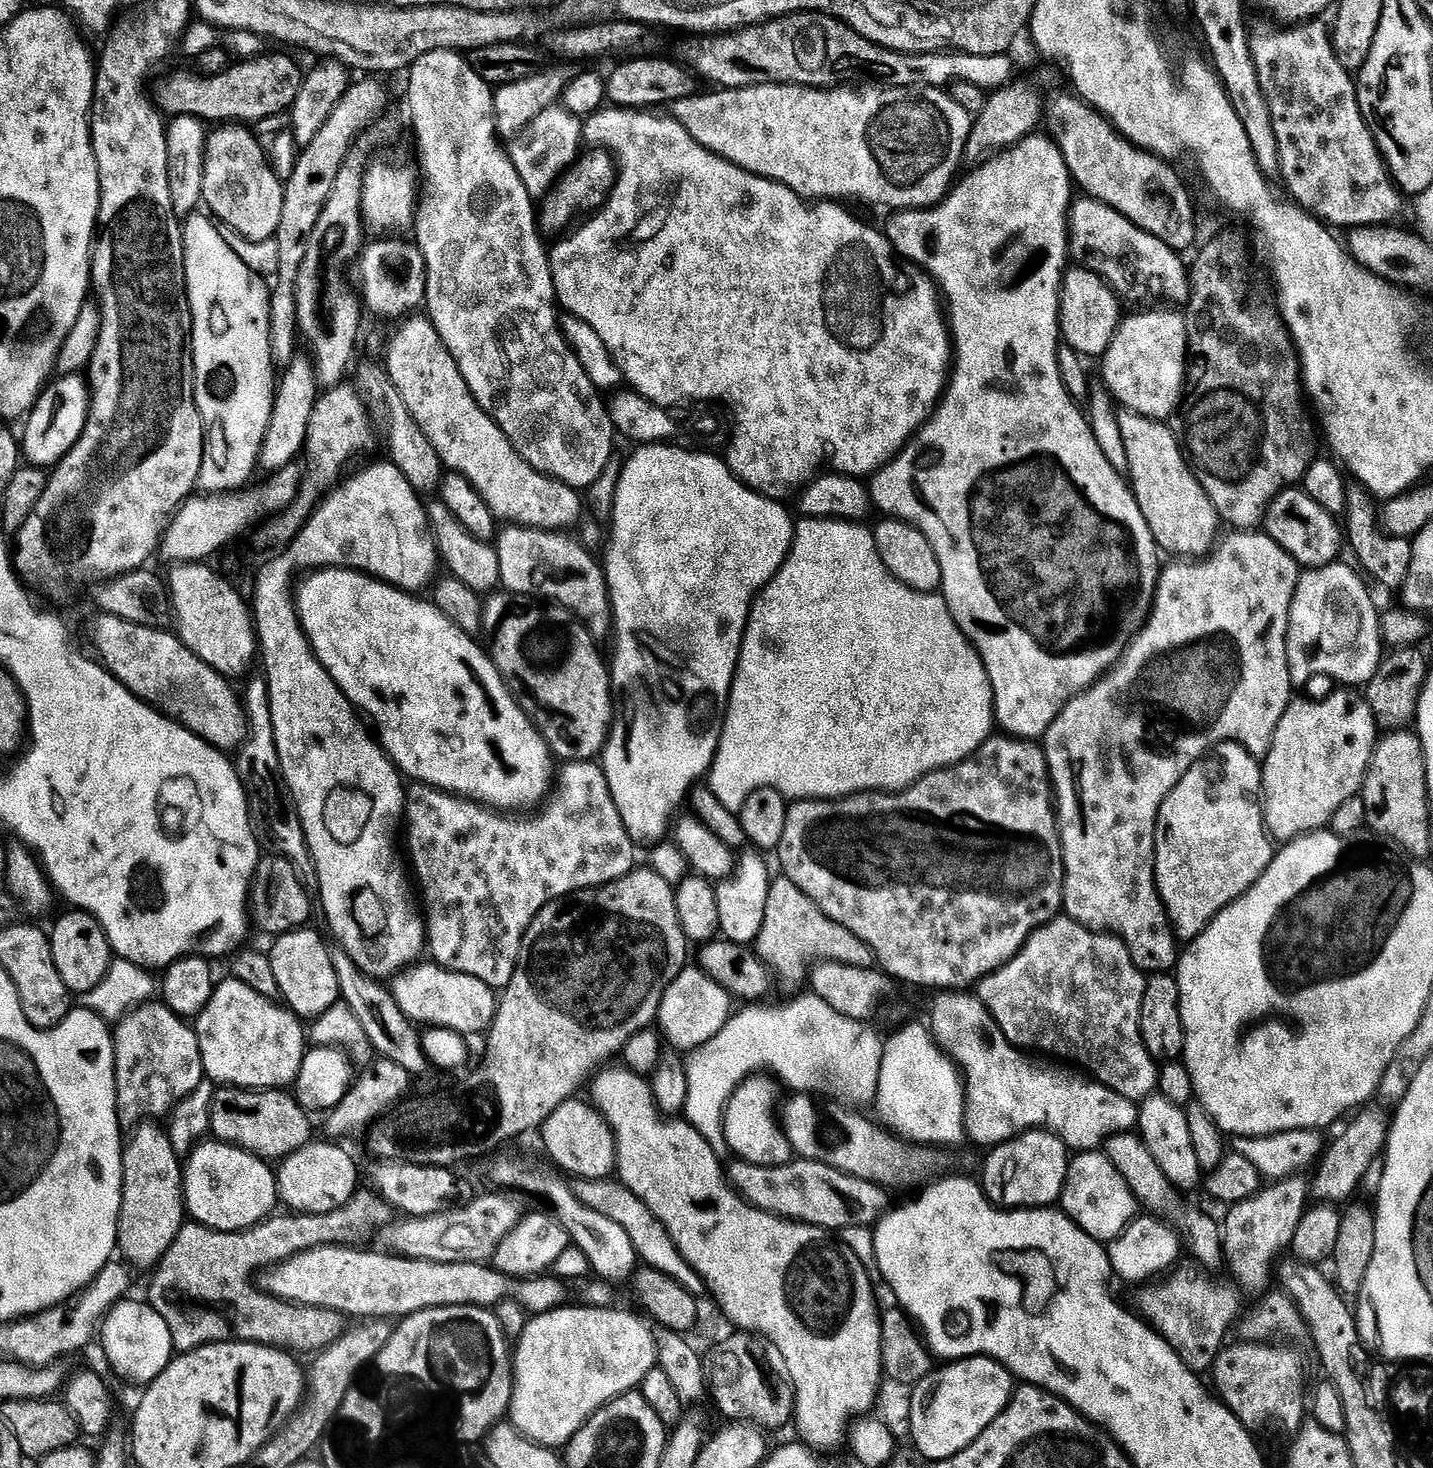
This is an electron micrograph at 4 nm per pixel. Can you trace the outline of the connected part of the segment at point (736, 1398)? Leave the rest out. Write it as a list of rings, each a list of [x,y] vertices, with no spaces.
[[[733,1334],[718,1345],[711,1345],[704,1356],[704,1379],[710,1400],[722,1415],[732,1422],[751,1422],[761,1429],[780,1428],[794,1416],[794,1404],[791,1399],[783,1400],[772,1396],[768,1384],[764,1381],[764,1372],[758,1361],[752,1357],[752,1348],[748,1345],[749,1337]]]

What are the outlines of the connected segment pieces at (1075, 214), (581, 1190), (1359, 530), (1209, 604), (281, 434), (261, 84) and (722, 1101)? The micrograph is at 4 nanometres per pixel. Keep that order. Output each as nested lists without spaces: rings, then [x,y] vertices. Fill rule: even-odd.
[[[1080,199],[1073,203],[1068,218],[1068,243],[1070,246],[1126,246],[1126,248],[1130,248],[1130,242],[1132,242],[1136,252],[1144,252],[1144,256],[1148,256],[1150,266],[1146,272],[1150,272],[1154,276],[1154,280],[1160,282],[1158,290],[1178,290],[1178,296],[1187,296],[1186,285],[1190,283],[1190,272],[1186,264],[1180,261],[1183,260],[1181,253],[1177,252],[1175,248],[1166,246],[1166,242],[1154,238],[1154,234],[1134,226],[1134,222],[1130,222],[1122,214],[1118,214],[1118,210],[1106,206],[1101,200]]]
[[[616,1178],[580,1180],[577,1185],[574,1188],[577,1198],[586,1206],[590,1206],[590,1210],[598,1210],[598,1214],[610,1218],[613,1222],[618,1222],[618,1226],[622,1226],[622,1230],[626,1230],[630,1242],[636,1244],[636,1255],[647,1267],[674,1278],[674,1282],[681,1284],[687,1292],[697,1298],[703,1297],[702,1294],[705,1295],[704,1280],[688,1265],[686,1258],[682,1258],[682,1254],[678,1250],[678,1246],[674,1246],[666,1226],[662,1226],[662,1222],[658,1222],[658,1218],[654,1218],[650,1206],[646,1202],[642,1202],[642,1198],[638,1198],[638,1194],[631,1192]]]
[[[1363,486],[1349,487],[1344,493],[1343,527],[1346,529],[1346,544],[1352,547],[1359,567],[1369,572],[1384,588],[1403,589],[1406,574],[1410,570],[1412,545],[1408,540],[1397,540],[1394,536],[1385,536],[1378,523],[1378,504]]]
[[[1232,530],[1229,536],[1219,541],[1216,547],[1203,558],[1184,558],[1165,567],[1156,583],[1156,597],[1148,623],[1136,633],[1131,644],[1120,657],[1115,668],[1096,681],[1086,692],[1081,692],[1064,707],[1059,718],[1048,727],[1042,737],[1044,757],[1048,763],[1048,779],[1052,781],[1052,795],[1056,810],[1056,822],[1060,829],[1060,849],[1064,855],[1064,907],[1067,919],[1091,928],[1093,932],[1106,932],[1123,942],[1138,966],[1145,974],[1168,974],[1178,963],[1178,941],[1172,930],[1156,889],[1156,823],[1164,805],[1164,799],[1178,786],[1182,777],[1190,769],[1203,761],[1217,744],[1241,744],[1250,755],[1263,758],[1267,756],[1274,742],[1274,730],[1282,722],[1289,704],[1294,699],[1294,685],[1290,678],[1288,665],[1288,615],[1296,584],[1300,581],[1301,567],[1296,559],[1278,542],[1274,542],[1260,530]]]
[[[296,356],[281,376],[283,378],[279,379],[276,388],[277,395],[272,405],[271,420],[268,423],[258,461],[259,467],[265,468],[265,473],[268,474],[282,470],[287,464],[297,459],[296,455],[299,452],[301,455],[305,451],[310,416],[313,414],[313,408],[320,392],[319,385],[316,383],[315,365],[309,357]]]
[[[261,54],[253,59],[233,63],[224,71],[201,76],[199,71],[172,72],[154,88],[154,103],[165,117],[199,116],[205,122],[235,122],[256,126],[259,120],[280,116],[289,111],[298,98],[302,71],[288,56]]]
[[[806,992],[800,995],[804,996],[794,999],[786,1006],[745,1005],[742,1007],[744,1009],[733,1013],[726,1026],[710,1041],[687,1055],[685,1061],[687,1100],[683,1113],[688,1123],[710,1142],[711,1149],[721,1160],[725,1159],[730,1152],[724,1136],[724,1109],[737,1087],[753,1074],[771,1072],[783,1087],[786,1085],[798,1094],[815,1091],[814,1088],[828,1077],[849,1101],[846,1101],[849,1105],[871,1105],[875,1101],[885,1046],[883,1037],[880,1038],[869,1023],[846,1018],[845,1015],[838,1013],[825,999],[818,998],[815,993]]]

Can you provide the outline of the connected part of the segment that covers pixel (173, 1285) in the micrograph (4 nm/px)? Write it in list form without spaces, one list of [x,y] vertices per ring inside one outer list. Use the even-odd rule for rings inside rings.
[[[296,1214],[280,1215],[273,1215],[257,1224],[256,1227],[242,1232],[214,1231],[212,1228],[202,1227],[195,1222],[186,1222],[180,1228],[178,1238],[174,1240],[170,1250],[157,1265],[148,1296],[146,1296],[151,1307],[166,1322],[170,1330],[173,1349],[177,1353],[192,1352],[208,1344],[260,1343],[281,1350],[286,1349],[297,1353],[306,1351],[316,1354],[324,1351],[344,1334],[346,1322],[340,1312],[305,1308],[302,1304],[287,1304],[285,1300],[269,1296],[267,1293],[260,1292],[259,1289],[247,1288],[248,1280],[252,1275],[253,1279],[261,1270],[267,1270],[301,1251],[301,1217]]]

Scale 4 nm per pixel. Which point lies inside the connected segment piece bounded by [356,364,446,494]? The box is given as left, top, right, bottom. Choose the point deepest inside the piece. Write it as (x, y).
(409, 449)

